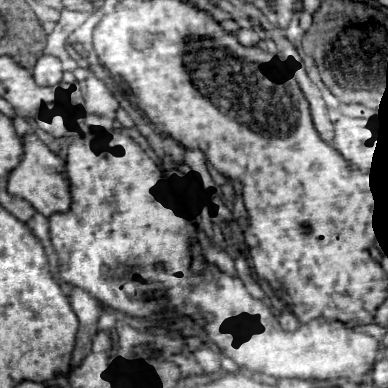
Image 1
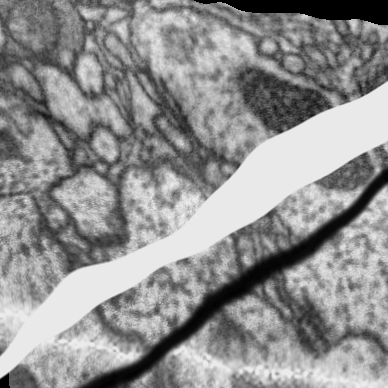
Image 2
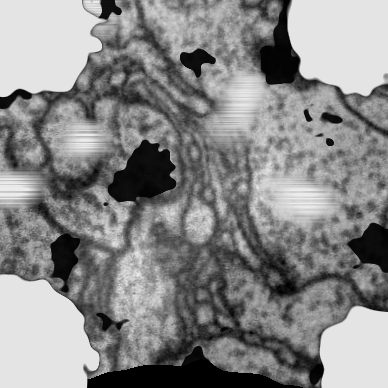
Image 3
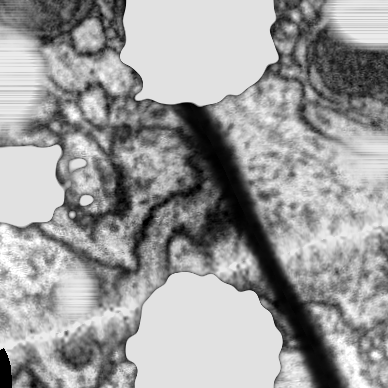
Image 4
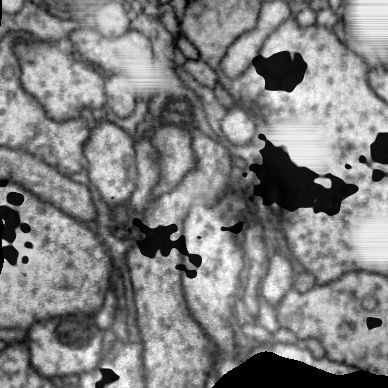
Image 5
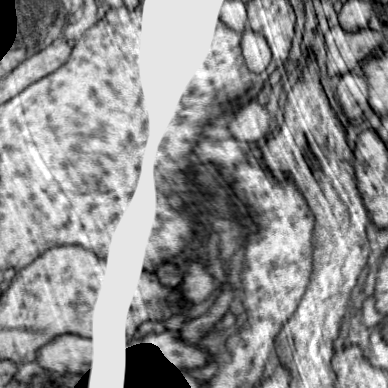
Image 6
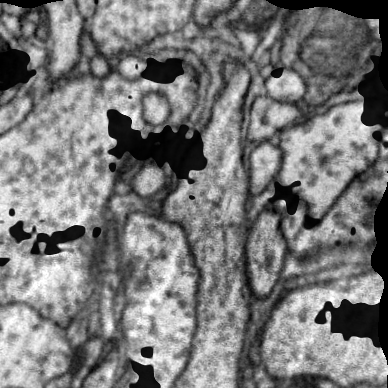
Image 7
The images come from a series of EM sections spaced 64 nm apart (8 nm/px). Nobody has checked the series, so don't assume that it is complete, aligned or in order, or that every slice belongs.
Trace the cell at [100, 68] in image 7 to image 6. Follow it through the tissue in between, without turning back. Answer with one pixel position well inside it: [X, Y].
[130, 1]

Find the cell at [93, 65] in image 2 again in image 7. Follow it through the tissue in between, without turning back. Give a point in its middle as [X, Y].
[287, 88]

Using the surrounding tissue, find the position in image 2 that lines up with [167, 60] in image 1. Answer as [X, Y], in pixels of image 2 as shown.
[206, 66]

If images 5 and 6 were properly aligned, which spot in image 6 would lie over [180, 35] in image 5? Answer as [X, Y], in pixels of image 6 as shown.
[301, 29]

